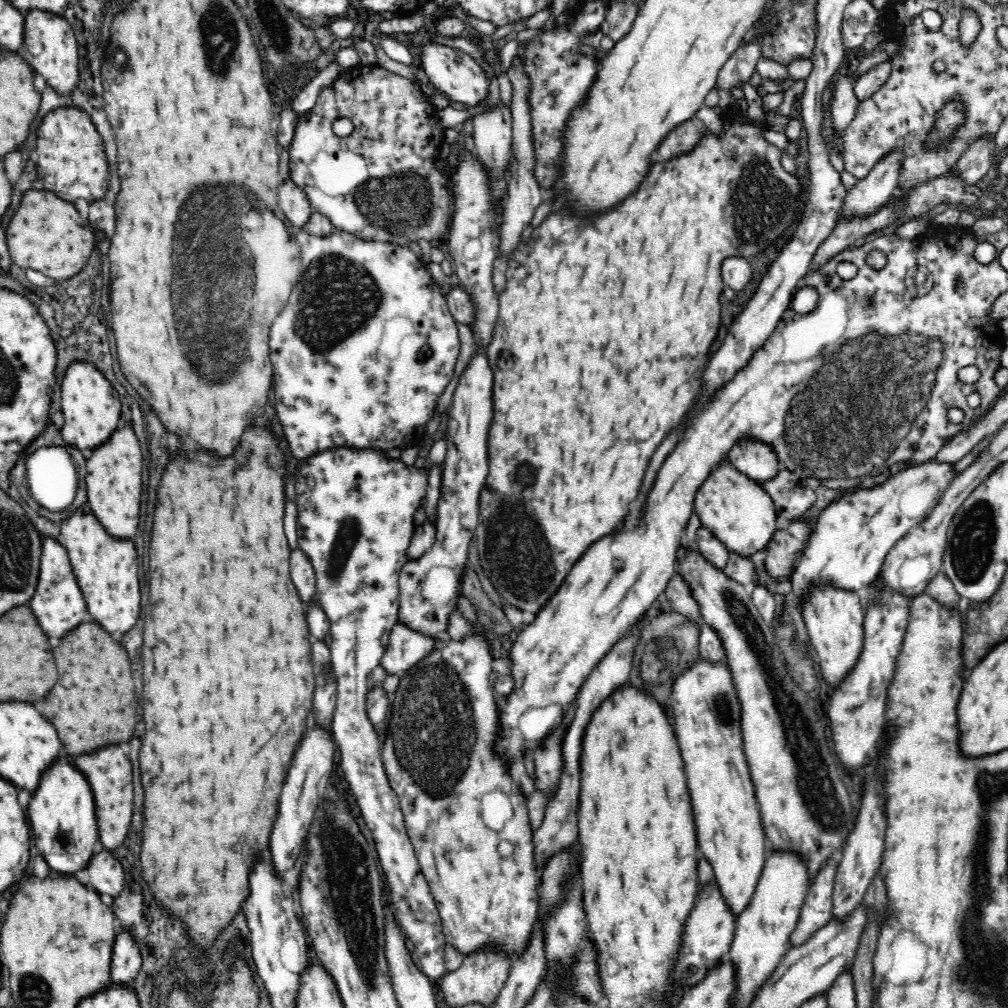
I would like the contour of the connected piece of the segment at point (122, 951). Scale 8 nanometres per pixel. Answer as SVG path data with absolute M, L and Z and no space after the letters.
M122 930L116 936L114 942L114 954L112 954L112 980L114 983L126 985L132 989L132 984L136 975L139 974L143 963L140 948L134 941L130 932Z

